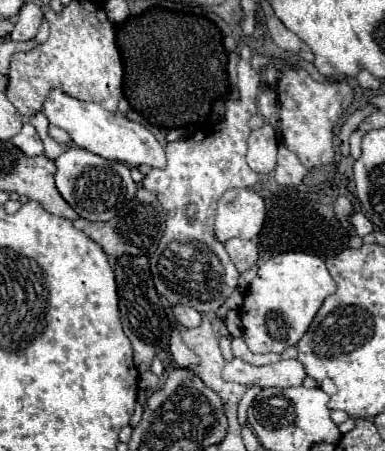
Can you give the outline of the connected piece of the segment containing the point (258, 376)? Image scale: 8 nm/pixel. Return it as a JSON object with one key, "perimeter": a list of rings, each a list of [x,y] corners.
{"perimeter":[[[233,358],[225,364],[223,378],[227,382],[237,382],[243,386],[291,388],[301,386],[305,378],[305,368],[299,364],[299,360],[279,360],[271,366],[253,366],[239,358]]]}

